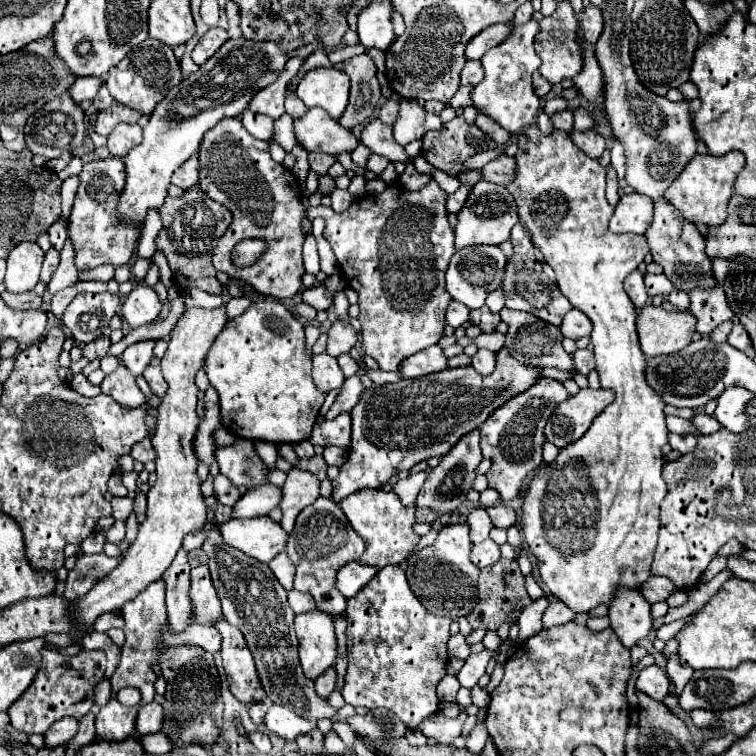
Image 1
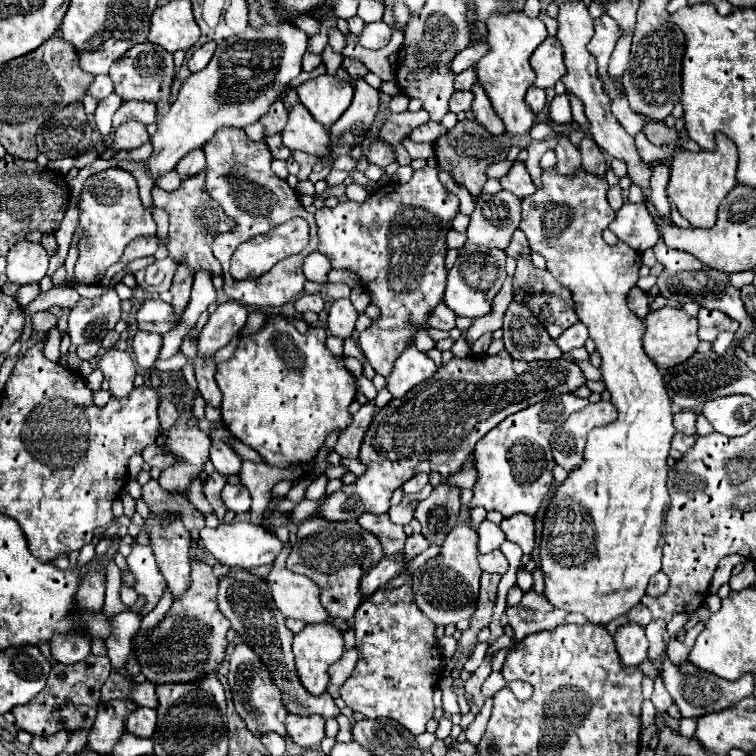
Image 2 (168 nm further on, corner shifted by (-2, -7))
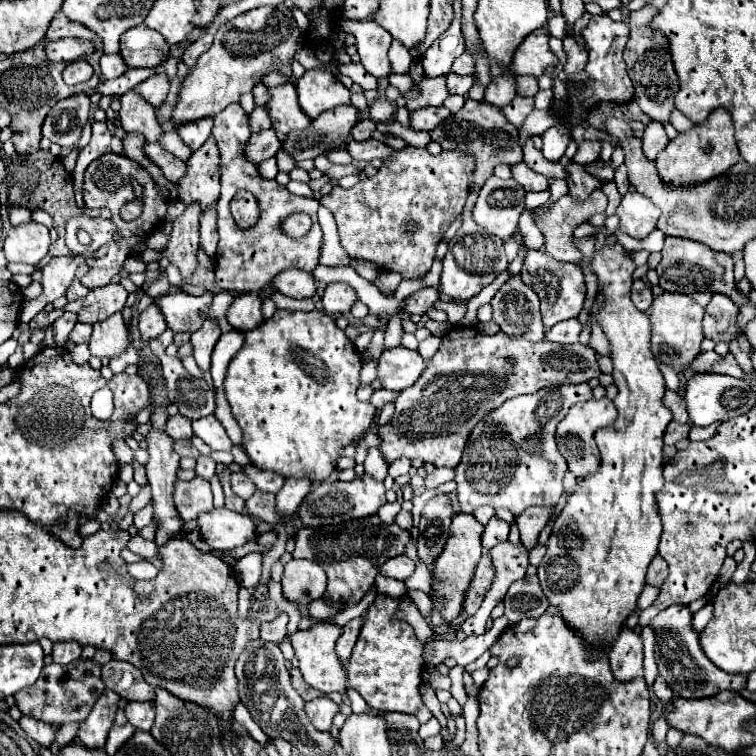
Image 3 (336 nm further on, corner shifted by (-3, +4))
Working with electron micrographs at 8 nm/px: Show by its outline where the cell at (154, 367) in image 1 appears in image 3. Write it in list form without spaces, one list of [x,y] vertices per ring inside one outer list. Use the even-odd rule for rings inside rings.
[[[173,415],[167,421],[167,433],[173,439],[191,439],[193,437],[193,429],[191,429],[191,421],[181,417],[181,415]]]

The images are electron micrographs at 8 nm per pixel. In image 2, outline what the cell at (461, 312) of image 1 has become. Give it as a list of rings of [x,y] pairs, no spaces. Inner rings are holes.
[[[440,302],[440,306],[436,306],[436,312],[432,312],[432,320],[428,320],[428,324],[432,328],[450,332],[452,328],[456,328],[456,318],[456,312],[452,312],[444,302]]]

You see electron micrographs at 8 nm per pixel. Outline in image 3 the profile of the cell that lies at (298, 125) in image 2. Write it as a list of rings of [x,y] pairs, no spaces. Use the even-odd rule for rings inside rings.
[[[287,81],[283,85],[269,87],[269,93],[271,99],[267,101],[267,111],[275,131],[291,133],[291,131],[301,131],[309,125],[309,119],[305,117],[305,113],[301,113],[297,105],[297,91],[293,83]]]

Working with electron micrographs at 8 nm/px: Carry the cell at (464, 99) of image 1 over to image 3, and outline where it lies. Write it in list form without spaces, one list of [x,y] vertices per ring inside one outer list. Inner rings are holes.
[[[447,73],[447,89],[449,93],[455,93],[455,95],[467,95],[467,91],[471,89],[473,85],[473,77],[469,75],[457,75],[457,73]]]

